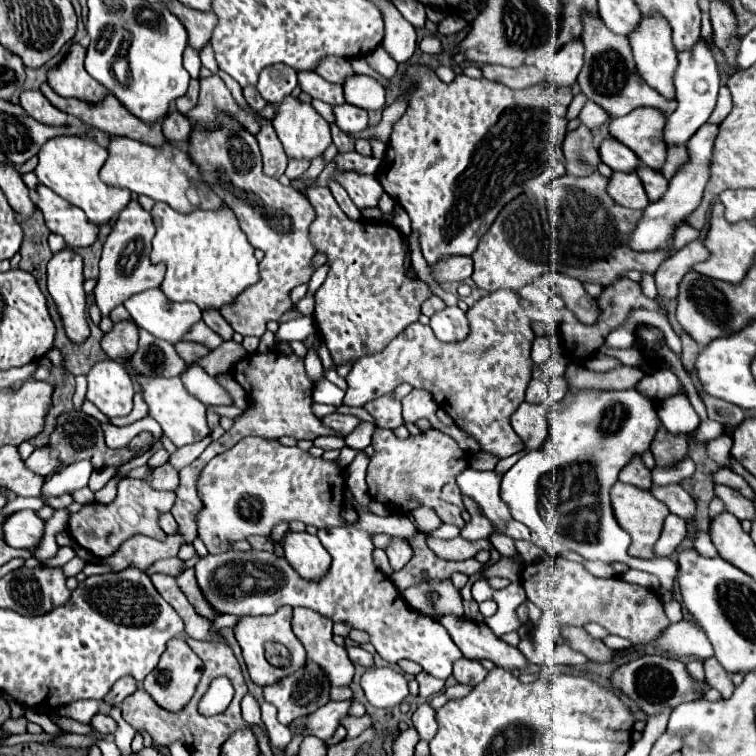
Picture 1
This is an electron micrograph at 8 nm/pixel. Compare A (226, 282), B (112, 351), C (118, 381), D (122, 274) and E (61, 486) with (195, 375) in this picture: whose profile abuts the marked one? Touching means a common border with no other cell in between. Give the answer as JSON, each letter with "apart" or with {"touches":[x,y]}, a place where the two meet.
{"A":"apart","B":"apart","C":"apart","D":"apart","E":"apart"}

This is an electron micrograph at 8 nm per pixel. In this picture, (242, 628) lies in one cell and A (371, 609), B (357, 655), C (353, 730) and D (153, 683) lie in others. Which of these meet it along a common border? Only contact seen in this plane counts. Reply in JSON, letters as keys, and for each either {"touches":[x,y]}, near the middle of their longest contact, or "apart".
{"A":{"touches":[266,614]},"B":"apart","C":"apart","D":"apart"}

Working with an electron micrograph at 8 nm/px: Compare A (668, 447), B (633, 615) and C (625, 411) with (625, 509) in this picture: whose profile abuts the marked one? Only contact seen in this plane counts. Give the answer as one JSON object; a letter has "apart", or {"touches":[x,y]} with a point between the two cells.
{"A":"apart","B":"apart","C":{"touches":[618,522]}}

